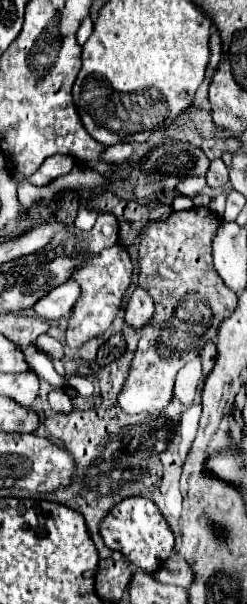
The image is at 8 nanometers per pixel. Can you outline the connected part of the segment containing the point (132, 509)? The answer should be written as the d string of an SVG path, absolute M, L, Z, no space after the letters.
M142 496L124 498L114 508L110 508L110 512L102 518L100 536L110 550L118 550L120 554L124 554L126 560L130 560L130 564L138 566L148 574L152 574L158 564L166 560L174 550L174 534L170 526L166 524L158 506Z

